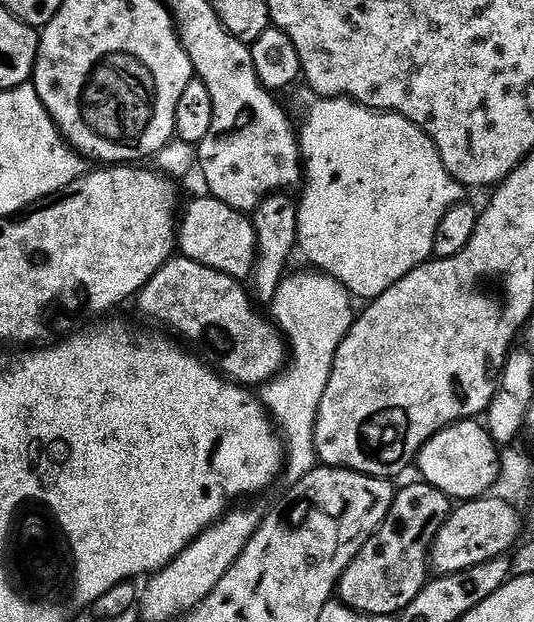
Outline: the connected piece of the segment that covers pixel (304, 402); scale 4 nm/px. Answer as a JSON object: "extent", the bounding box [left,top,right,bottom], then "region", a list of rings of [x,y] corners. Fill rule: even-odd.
{"extent":[260,272,355,484],"region":[[[324,272],[290,273],[279,284],[271,303],[272,321],[287,339],[287,365],[276,378],[260,387],[262,406],[269,412],[281,436],[287,459],[287,478],[296,484],[318,465],[315,428],[323,392],[331,380],[339,344],[355,321],[354,299],[348,290]]]}

